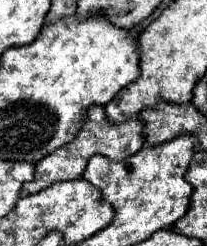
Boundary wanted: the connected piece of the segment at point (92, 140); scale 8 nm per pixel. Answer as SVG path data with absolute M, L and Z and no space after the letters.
M93 105L93 107L87 109L87 121L81 127L81 131L77 133L77 137L71 143L67 143L67 145L55 149L53 153L49 153L45 159L41 159L35 165L35 179L23 185L21 197L39 193L39 191L51 187L53 183L79 179L83 175L83 167L87 165L87 159L93 157L93 155L103 155L103 157L109 157L113 161L121 161L121 159L127 159L129 155L135 155L141 147L143 147L143 123L139 119L129 119L125 123L115 125L115 123L107 121L103 107Z

